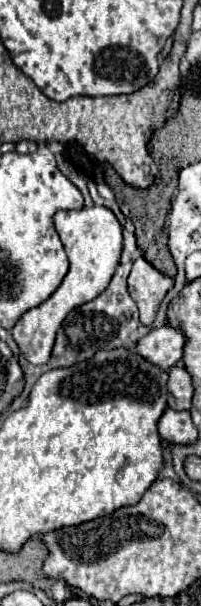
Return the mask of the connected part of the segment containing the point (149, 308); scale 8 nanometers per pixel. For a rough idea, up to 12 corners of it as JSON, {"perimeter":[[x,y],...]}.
{"perimeter":[[143,256],[133,262],[127,282],[143,324],[151,324],[173,278]]}

